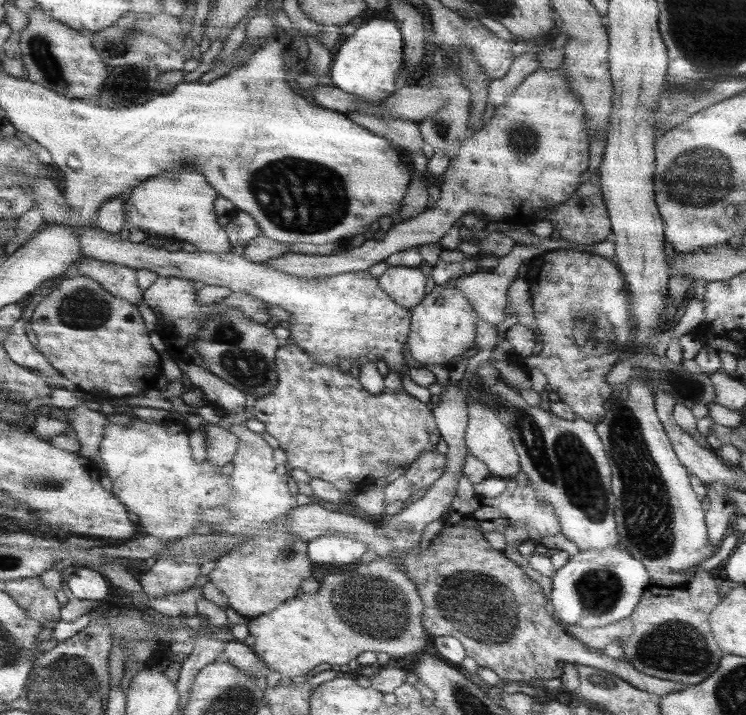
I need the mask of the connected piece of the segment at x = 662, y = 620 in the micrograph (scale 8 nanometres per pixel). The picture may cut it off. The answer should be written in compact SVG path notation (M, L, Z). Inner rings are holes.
M695 568L695 576L689 582L669 588L649 586L641 594L637 608L633 608L625 620L581 632L577 640L587 644L587 648L595 648L595 652L601 652L609 644L619 644L625 654L623 660L633 664L635 670L659 680L693 686L711 676L723 658L723 652L717 648L709 628L709 612L719 602L721 598L711 574Z

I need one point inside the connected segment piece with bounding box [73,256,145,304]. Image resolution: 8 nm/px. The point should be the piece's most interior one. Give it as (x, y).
(121, 281)

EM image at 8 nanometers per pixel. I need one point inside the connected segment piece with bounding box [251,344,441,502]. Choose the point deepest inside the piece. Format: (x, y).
(330, 426)

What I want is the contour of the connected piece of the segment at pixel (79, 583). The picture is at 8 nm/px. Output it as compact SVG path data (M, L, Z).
M79 568L77 574L71 576L67 588L81 600L99 602L109 594L109 580L91 568Z

